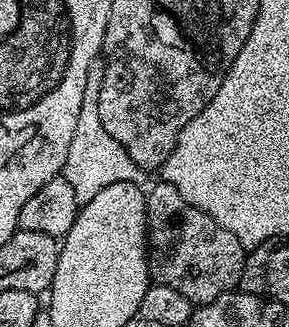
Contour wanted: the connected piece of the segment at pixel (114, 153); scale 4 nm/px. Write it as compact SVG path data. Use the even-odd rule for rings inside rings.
M94 65L87 77L87 89L83 93L83 109L79 109L79 125L75 125L75 137L71 137L71 149L67 149L67 161L63 177L67 185L77 192L97 194L107 185L116 182L136 183L143 175L142 168L135 165L123 145L103 129L103 121L99 119L99 93L101 82L105 76L105 68Z

